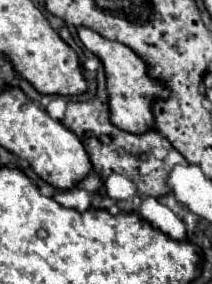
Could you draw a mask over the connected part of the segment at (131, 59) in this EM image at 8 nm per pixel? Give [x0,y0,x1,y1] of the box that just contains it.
[79,28,171,134]

